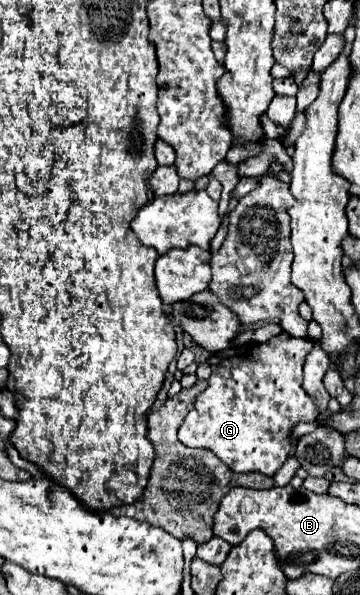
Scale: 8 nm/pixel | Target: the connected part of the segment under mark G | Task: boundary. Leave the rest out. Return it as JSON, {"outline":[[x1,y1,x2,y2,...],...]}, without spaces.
{"outline":[[286,332,272,336,264,344,244,344,240,348,232,346,224,352,214,352,208,356,206,364,212,374,208,378,208,388,196,396,194,408,184,418,178,438,192,448,212,450,230,470,234,472,262,472,274,476,274,472,286,462,292,452,290,432,300,420,316,422,318,410,314,402,306,396,302,388,302,366,308,352,314,348,312,338,294,338]]}

